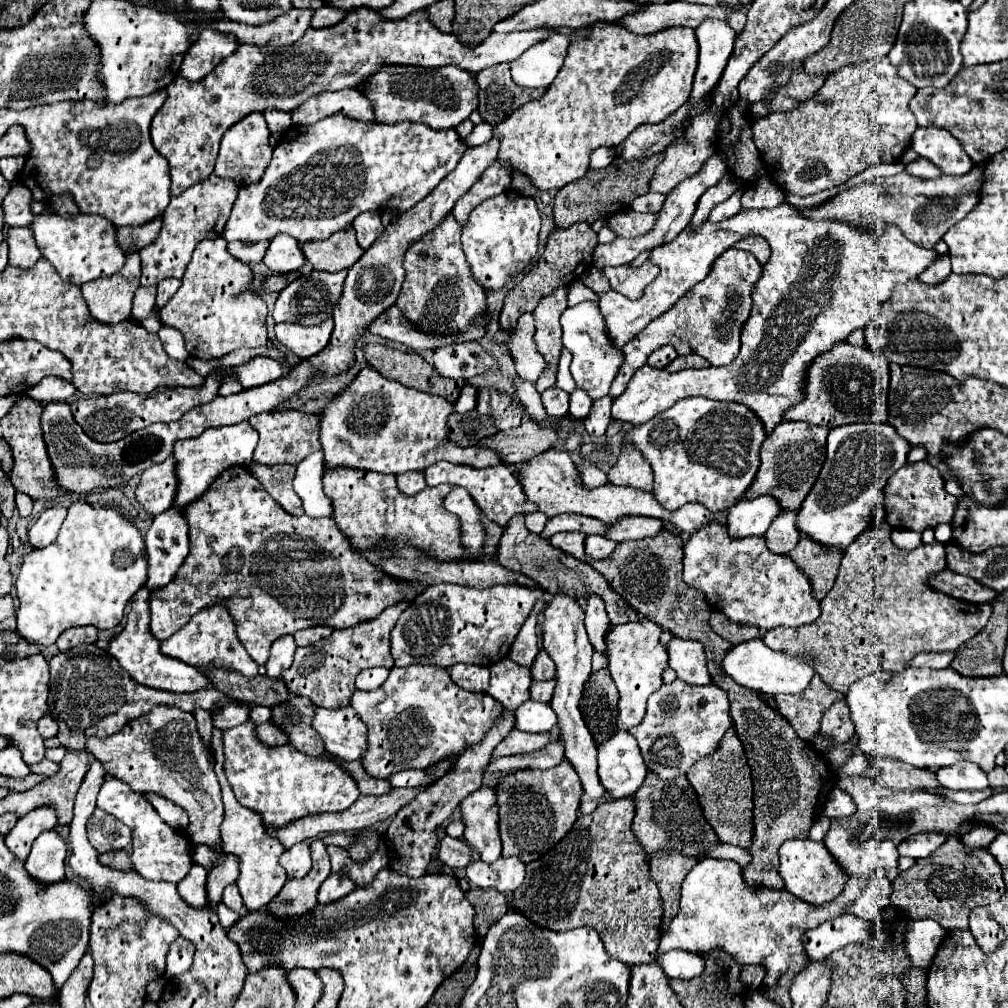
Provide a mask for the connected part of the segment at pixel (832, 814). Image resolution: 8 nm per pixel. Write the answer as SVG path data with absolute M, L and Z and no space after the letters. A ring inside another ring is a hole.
M833 789L829 793L827 803L823 805L823 815L827 815L829 819L839 819L839 817L849 817L853 813L855 813L853 799L843 789Z

